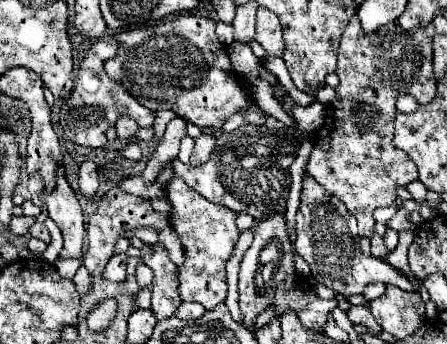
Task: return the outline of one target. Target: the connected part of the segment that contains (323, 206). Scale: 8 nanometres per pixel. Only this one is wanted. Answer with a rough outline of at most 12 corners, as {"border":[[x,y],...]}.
{"border":[[311,176],[293,248],[343,298],[371,282],[413,290],[361,254],[357,220]]}

